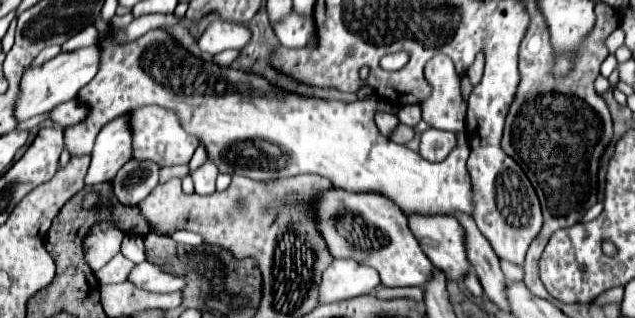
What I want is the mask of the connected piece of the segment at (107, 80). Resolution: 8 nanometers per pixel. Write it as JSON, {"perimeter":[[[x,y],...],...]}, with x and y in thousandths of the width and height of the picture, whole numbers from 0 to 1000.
{"perimeter":[[[257,88],[235,94],[228,113],[197,145],[165,138],[159,151],[159,220],[124,289],[124,314],[134,321],[143,340],[143,352],[134,384],[102,403],[102,459],[109,465],[112,484],[145,478],[156,409],[172,377],[209,352],[222,333],[247,327],[276,346],[282,358],[291,409],[298,409],[298,421],[307,421],[323,453],[326,484],[345,522],[345,541],[364,553],[380,547],[398,566],[452,560],[452,553],[490,541],[518,560],[528,585],[550,604],[569,604],[569,610],[587,604],[609,616],[638,673],[717,679],[720,667],[729,667],[735,679],[745,679],[745,591],[742,591],[739,541],[732,528],[732,509],[740,484],[734,428],[732,443],[728,443],[728,469],[715,469],[701,503],[685,516],[669,509],[657,478],[644,472],[641,459],[616,447],[594,409],[587,384],[587,358],[594,346],[622,352],[622,340],[606,314],[584,302],[575,314],[540,327],[528,314],[499,314],[499,308],[474,308],[465,296],[449,296],[408,239],[392,239],[364,214],[345,214],[335,195],[317,195],[313,182],[288,157]]]}

